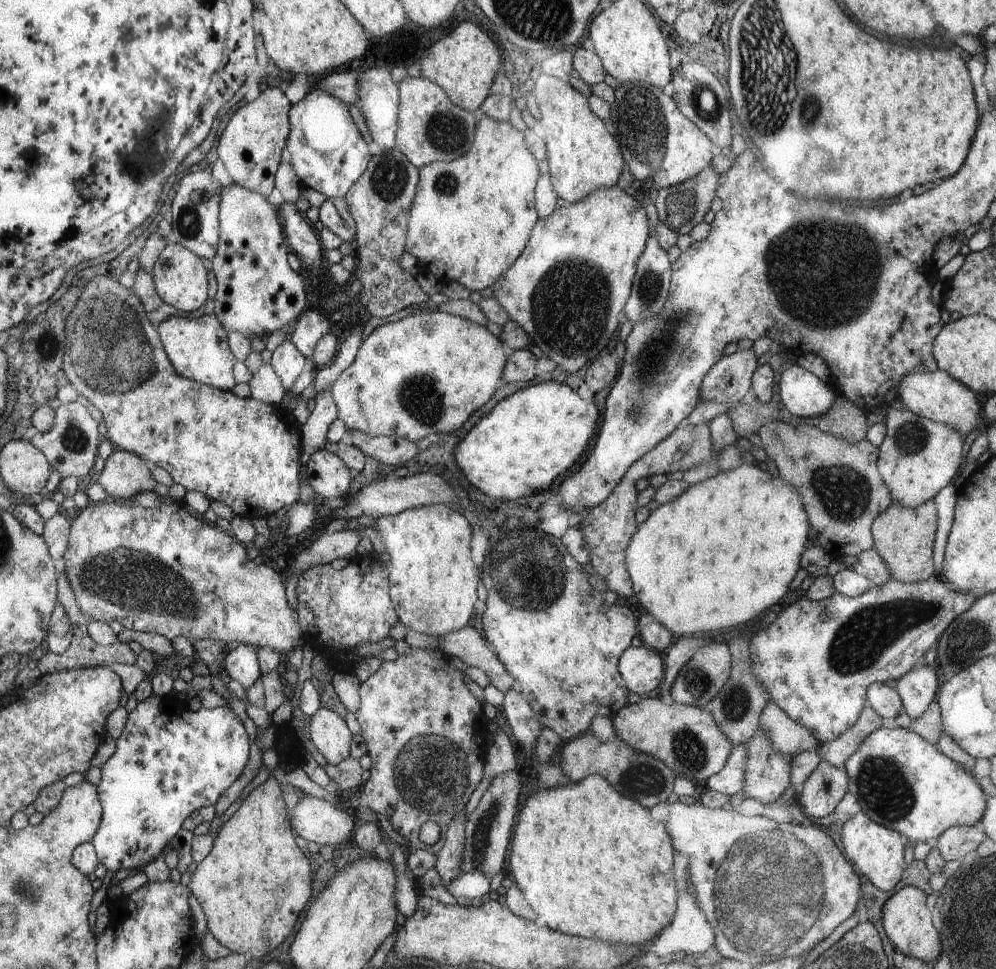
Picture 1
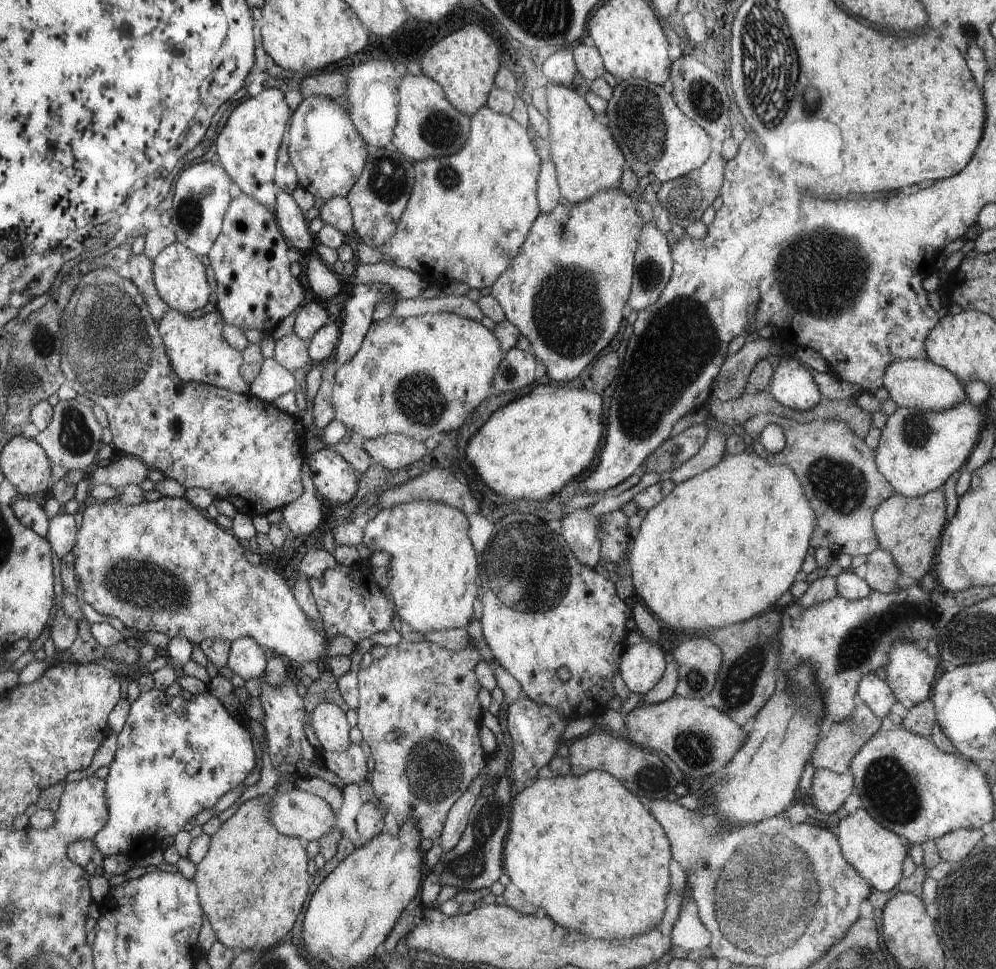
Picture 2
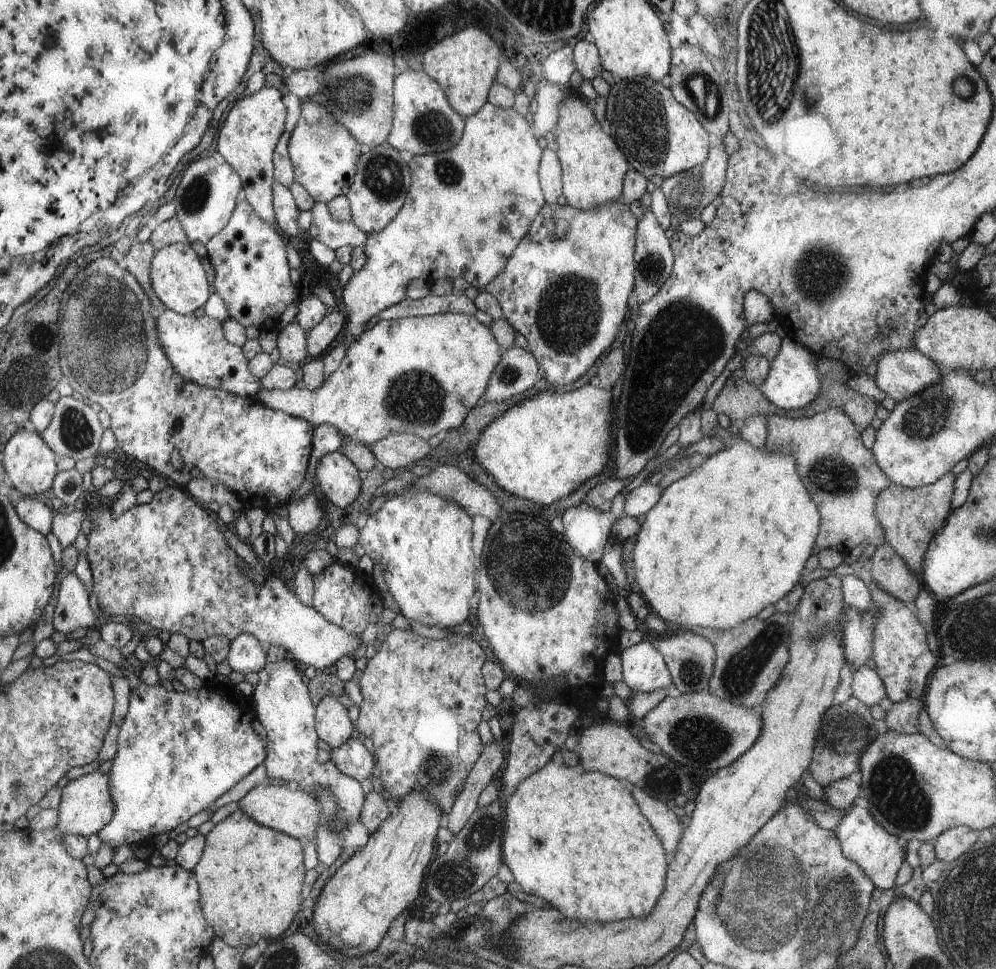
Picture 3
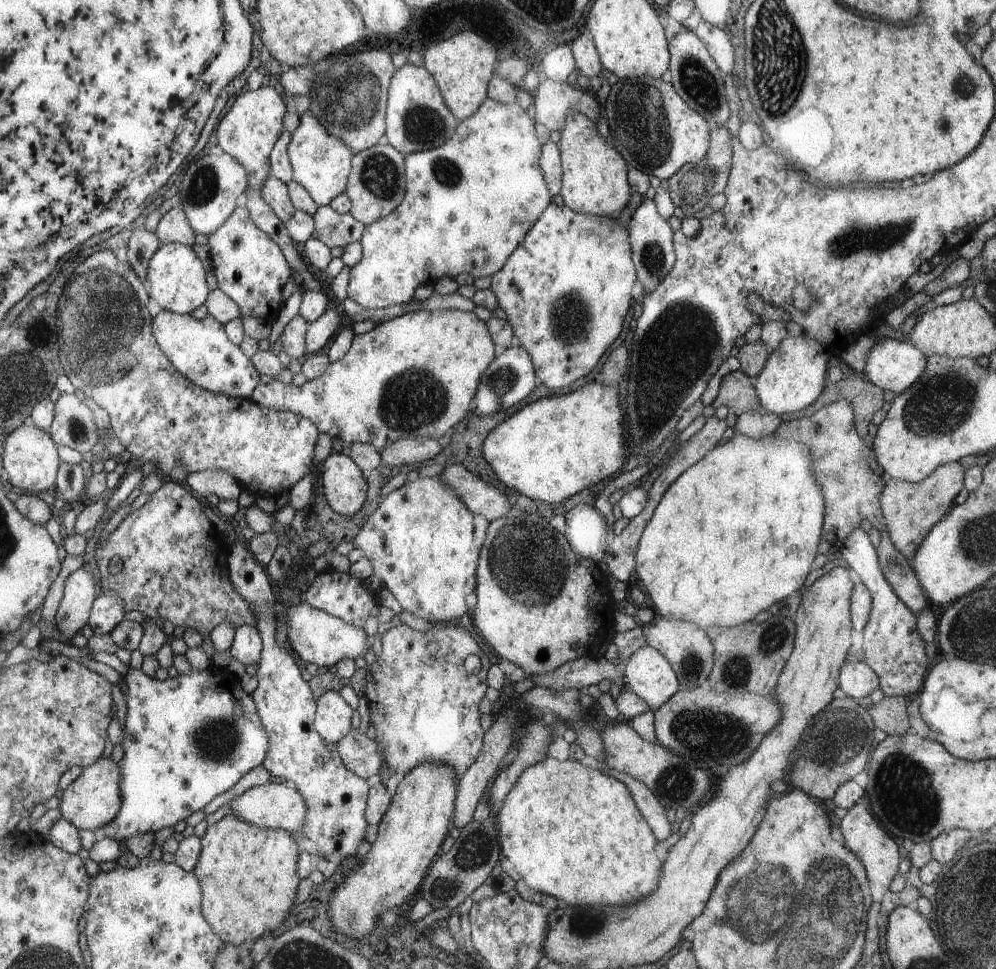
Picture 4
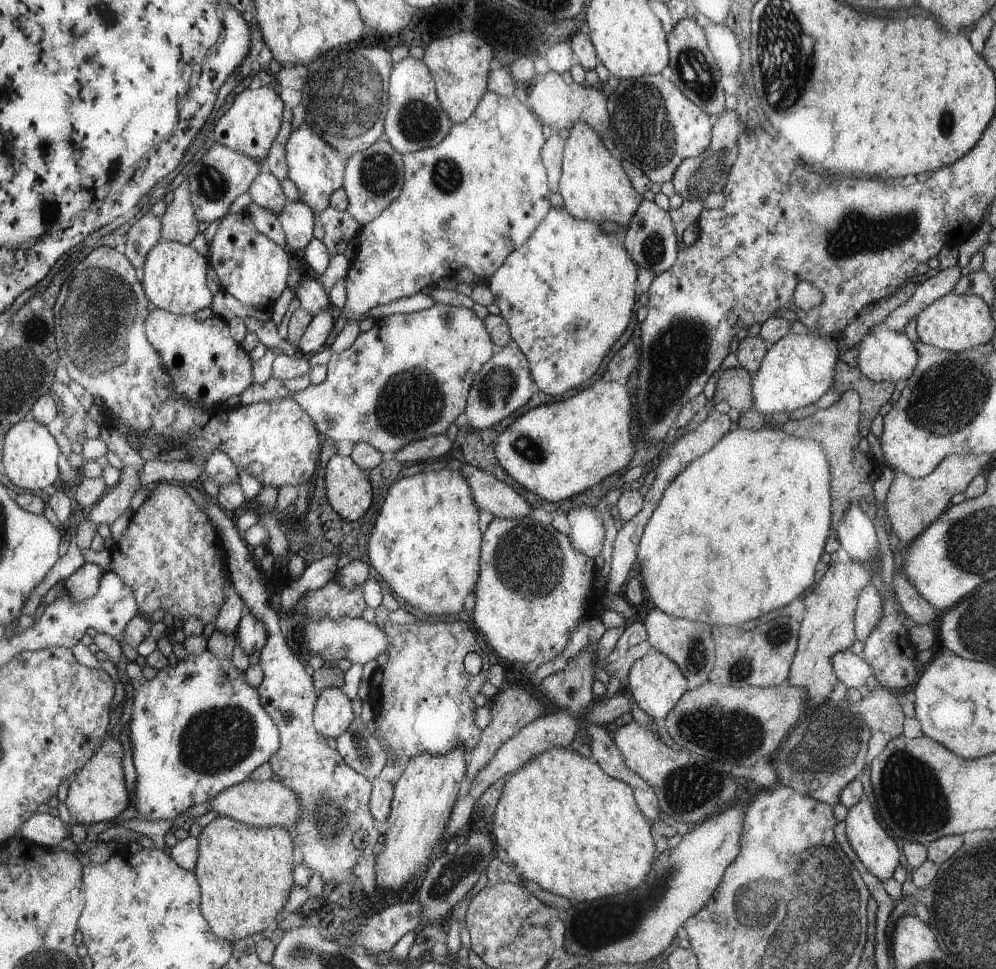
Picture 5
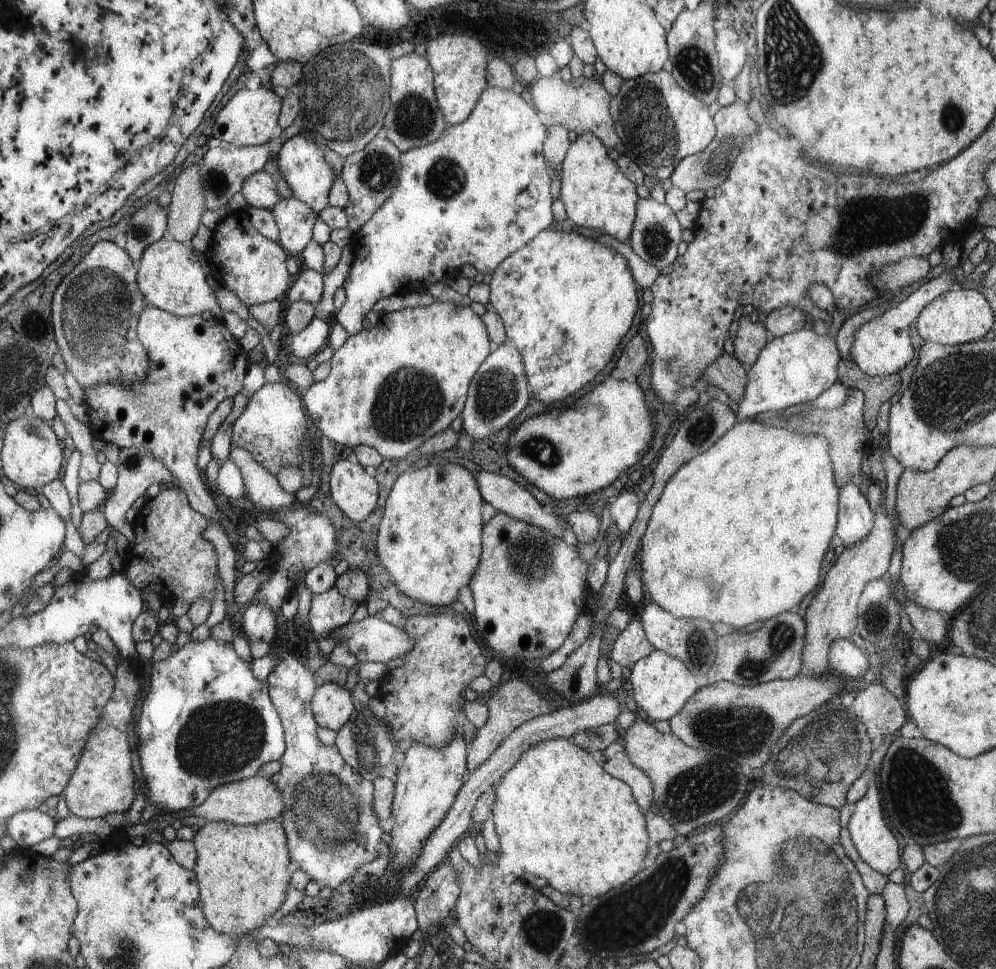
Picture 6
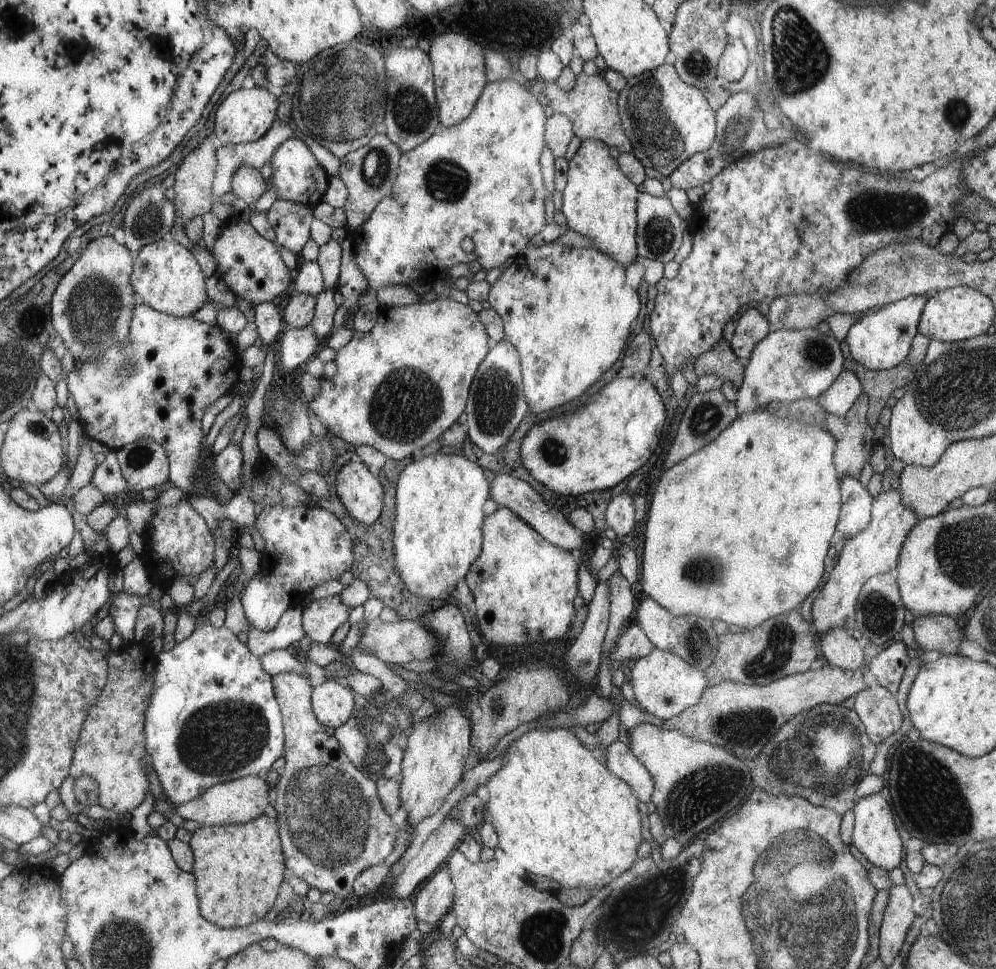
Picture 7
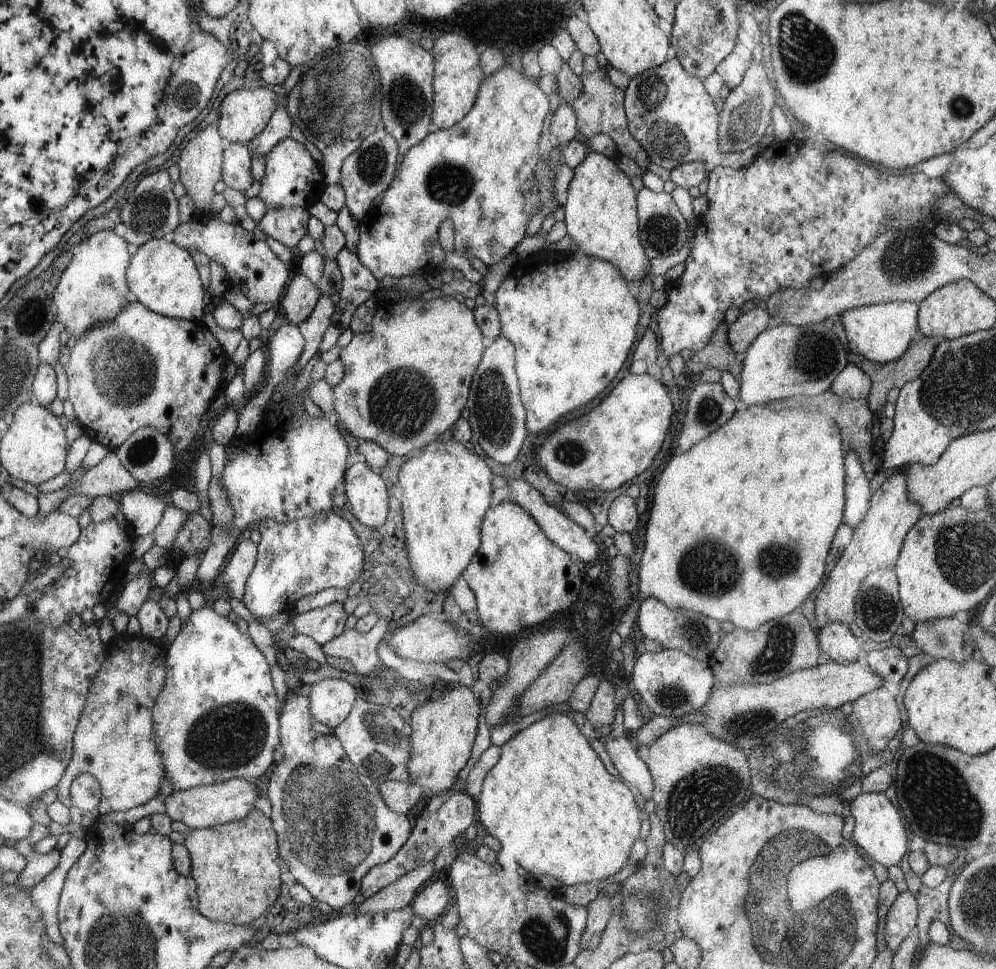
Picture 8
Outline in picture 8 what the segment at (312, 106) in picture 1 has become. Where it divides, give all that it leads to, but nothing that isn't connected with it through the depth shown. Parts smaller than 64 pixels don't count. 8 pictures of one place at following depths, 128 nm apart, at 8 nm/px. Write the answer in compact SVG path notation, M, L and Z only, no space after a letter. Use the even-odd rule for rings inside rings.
M290 138L278 142L266 155L265 176L262 178L262 189L258 194L269 209L300 207L309 209L312 204L320 200L324 177L320 172L320 166L314 162L314 158L308 154L303 144Z

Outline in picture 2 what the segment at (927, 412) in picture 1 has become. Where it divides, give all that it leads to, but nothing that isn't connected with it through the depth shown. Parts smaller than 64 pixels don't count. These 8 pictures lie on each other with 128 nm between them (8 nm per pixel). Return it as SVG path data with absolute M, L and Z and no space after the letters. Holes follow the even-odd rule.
M902 359L889 364L884 386L898 407L908 407L920 412L937 413L956 407L967 398L965 386L945 367L930 360Z

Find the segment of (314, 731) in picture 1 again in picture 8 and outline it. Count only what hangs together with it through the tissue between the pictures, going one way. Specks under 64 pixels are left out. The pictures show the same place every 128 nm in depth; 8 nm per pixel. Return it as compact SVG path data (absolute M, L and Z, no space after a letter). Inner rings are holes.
M325 679L308 686L312 718L328 728L337 728L352 712L356 688L344 680Z

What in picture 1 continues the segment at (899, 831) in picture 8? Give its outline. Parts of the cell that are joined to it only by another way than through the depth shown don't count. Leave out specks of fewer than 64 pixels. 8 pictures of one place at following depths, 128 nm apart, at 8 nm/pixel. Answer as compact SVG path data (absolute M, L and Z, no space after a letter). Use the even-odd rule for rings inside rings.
M862 811L842 825L840 834L846 858L849 858L850 862L853 862L854 866L861 870L863 876L884 892L894 890L894 886L900 882L902 872L906 868L906 862L904 862L906 860L904 858L906 838L902 838L902 834L898 831L874 822L869 815Z

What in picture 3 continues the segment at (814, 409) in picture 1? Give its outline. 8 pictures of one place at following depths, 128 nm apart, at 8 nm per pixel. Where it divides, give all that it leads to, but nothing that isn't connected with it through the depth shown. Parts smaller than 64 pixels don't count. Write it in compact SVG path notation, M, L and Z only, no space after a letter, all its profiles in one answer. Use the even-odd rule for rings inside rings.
M785 337L781 340L781 352L774 358L770 372L759 389L772 404L781 409L801 409L820 396L821 377L819 372L814 354L802 343Z

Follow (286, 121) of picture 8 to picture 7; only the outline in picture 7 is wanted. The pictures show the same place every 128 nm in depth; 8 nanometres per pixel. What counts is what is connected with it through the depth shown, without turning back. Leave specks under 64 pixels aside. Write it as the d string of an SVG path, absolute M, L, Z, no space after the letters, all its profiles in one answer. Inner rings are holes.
M274 122L274 127L265 137L250 143L223 145L218 148L218 166L213 182L214 199L224 196L233 190L233 178L242 166L262 168L273 158L278 146L292 136L292 130L286 122Z

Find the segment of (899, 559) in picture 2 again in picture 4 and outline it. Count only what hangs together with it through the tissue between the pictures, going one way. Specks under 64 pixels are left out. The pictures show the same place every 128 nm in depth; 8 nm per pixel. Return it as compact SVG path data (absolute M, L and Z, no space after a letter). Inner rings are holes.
M960 462L946 463L936 469L921 483L887 479L884 492L880 496L884 525L893 545L912 562L918 547L950 511L957 494L964 486L965 469Z

